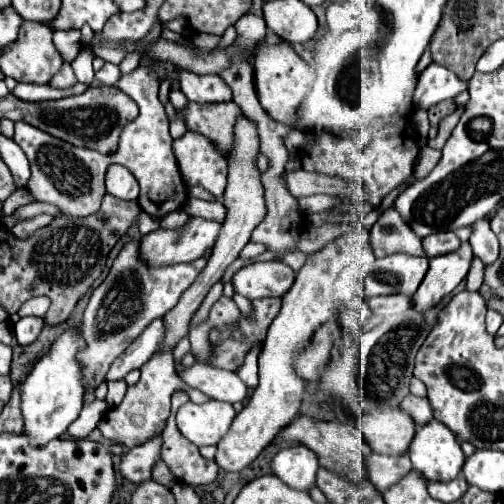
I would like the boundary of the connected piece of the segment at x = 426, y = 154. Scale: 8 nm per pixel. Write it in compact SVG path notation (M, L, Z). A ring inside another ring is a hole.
M429 146L423 148L419 154L419 160L417 160L417 166L415 166L415 178L421 180L423 176L427 176L431 172L431 168L439 162L439 158L441 158L439 150L431 150Z

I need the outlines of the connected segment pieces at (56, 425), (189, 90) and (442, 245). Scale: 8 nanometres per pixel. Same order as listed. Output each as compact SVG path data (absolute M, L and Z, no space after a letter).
M81 324L63 330L61 336L51 344L49 352L33 366L21 392L21 410L25 418L25 434L29 434L31 444L43 446L53 438L59 438L67 426L79 416L83 408L83 386L81 378L85 372L77 360L77 352L85 350L85 338L81 336Z
M177 68L177 80L191 102L229 102L231 88L217 74L197 76L187 68Z
M437 232L431 234L423 240L423 248L425 248L425 256L427 258L435 258L435 256L443 256L443 254L451 254L459 248L459 238L453 232Z

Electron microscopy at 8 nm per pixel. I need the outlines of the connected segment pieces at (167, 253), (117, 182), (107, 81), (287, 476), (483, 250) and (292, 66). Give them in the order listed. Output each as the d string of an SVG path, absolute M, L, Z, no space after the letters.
M189 216L189 220L181 228L173 228L173 230L159 228L159 230L153 230L151 234L147 234L141 240L141 258L147 264L151 264L151 266L157 266L157 264L179 264L179 262L197 260L209 248L215 246L217 236L221 232L221 224L223 222L219 222L219 220L207 220L207 218L201 218L201 216Z
M111 164L107 172L107 192L121 198L121 200L137 200L139 184L135 176L121 164Z
M106 62L102 69L95 73L95 80L99 84L105 86L113 86L117 83L121 76L118 65Z
M289 446L279 450L279 454L271 462L271 468L287 486L309 492L311 488L315 488L319 458L307 446Z
M481 218L473 224L473 232L469 238L469 244L473 248L473 254L483 260L483 264L491 264L499 256L499 242L493 230L489 228L489 218Z
M279 44L279 46L261 46L261 52L257 52L257 58L253 62L253 70L255 70L255 88L257 88L257 96L261 106L265 108L265 112L269 114L269 118L285 124L285 126L293 126L295 120L295 112L299 108L299 104L305 100L305 96L309 94L313 80L315 80L315 72L313 68L295 54L295 50L289 44Z

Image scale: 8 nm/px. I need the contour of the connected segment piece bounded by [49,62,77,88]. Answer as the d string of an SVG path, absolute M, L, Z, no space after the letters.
M63 64L63 68L59 70L59 74L55 74L53 78L51 78L51 86L53 88L73 88L73 84L77 82L77 78L75 78L75 74L73 74L73 70L71 70L71 64Z

